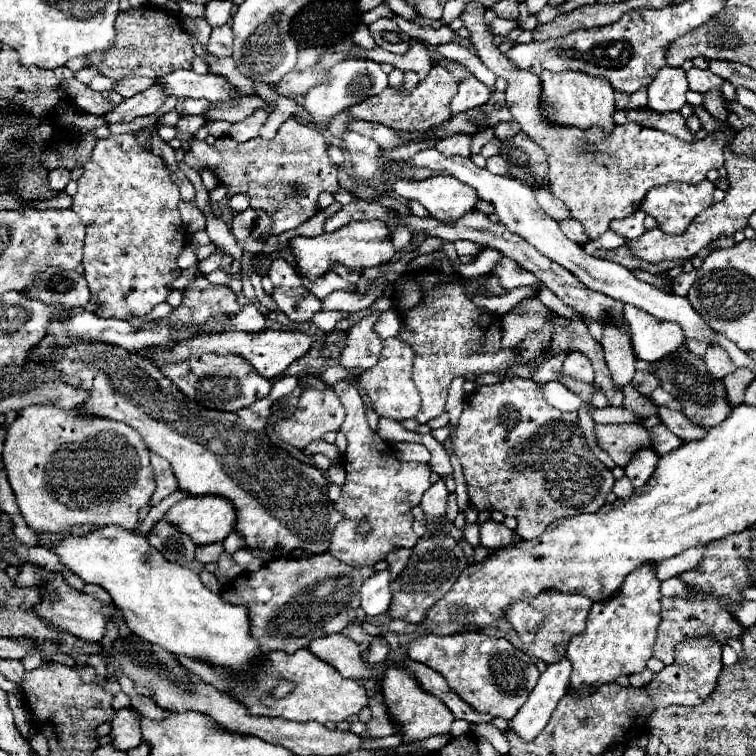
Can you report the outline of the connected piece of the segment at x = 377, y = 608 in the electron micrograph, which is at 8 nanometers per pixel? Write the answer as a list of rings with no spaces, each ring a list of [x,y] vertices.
[[[391,570],[375,572],[367,582],[361,586],[361,608],[367,612],[367,616],[377,616],[389,610],[393,592],[391,592]]]

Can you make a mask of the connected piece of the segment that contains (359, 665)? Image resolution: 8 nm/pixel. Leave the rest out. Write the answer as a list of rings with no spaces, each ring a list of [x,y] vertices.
[[[331,634],[327,638],[313,640],[309,652],[331,664],[345,678],[371,678],[373,672],[361,658],[359,644],[345,634]]]

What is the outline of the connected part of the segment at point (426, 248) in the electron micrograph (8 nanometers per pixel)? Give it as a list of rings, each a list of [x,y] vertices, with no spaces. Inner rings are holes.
[[[426,237],[425,240],[420,244],[419,249],[417,249],[418,255],[430,254],[435,251],[440,250],[443,240],[435,237]]]

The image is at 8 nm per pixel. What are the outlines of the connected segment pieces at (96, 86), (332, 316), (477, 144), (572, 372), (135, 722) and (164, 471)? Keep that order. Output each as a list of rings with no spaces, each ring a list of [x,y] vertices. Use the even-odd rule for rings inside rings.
[[[97,76],[97,78],[93,78],[93,80],[89,82],[89,86],[91,86],[93,90],[113,90],[113,88],[117,86],[117,82],[113,82],[113,80],[107,78],[107,76]]]
[[[317,312],[311,322],[313,322],[319,330],[323,330],[323,332],[333,332],[337,320],[341,320],[343,314],[345,314],[345,312]]]
[[[483,128],[483,132],[475,132],[473,142],[471,142],[471,154],[481,152],[481,148],[483,148],[493,136],[495,136],[495,130],[493,130],[493,128]]]
[[[571,352],[563,360],[563,374],[573,378],[573,380],[581,380],[585,384],[593,382],[593,368],[591,368],[589,360],[579,352]]]
[[[123,708],[111,720],[111,746],[115,750],[129,750],[141,744],[141,728],[139,728],[139,714],[131,708]]]
[[[153,452],[153,456],[151,456],[151,466],[153,466],[153,470],[155,470],[157,490],[155,490],[155,494],[151,496],[149,506],[155,506],[159,500],[163,500],[165,496],[169,496],[169,494],[177,488],[177,480],[175,480],[175,474],[173,474],[171,464],[169,464],[165,458],[157,456],[155,452]]]

